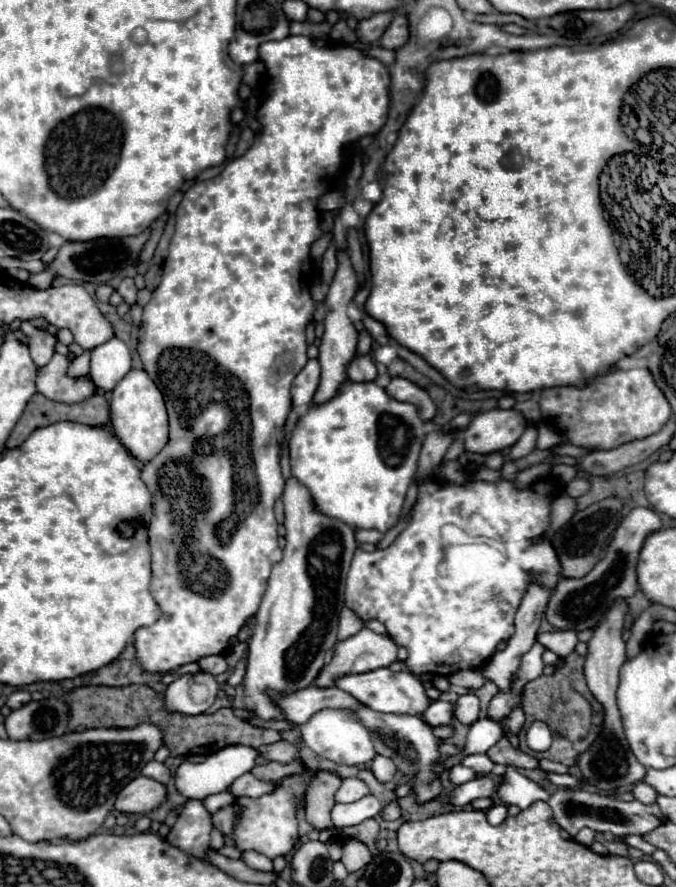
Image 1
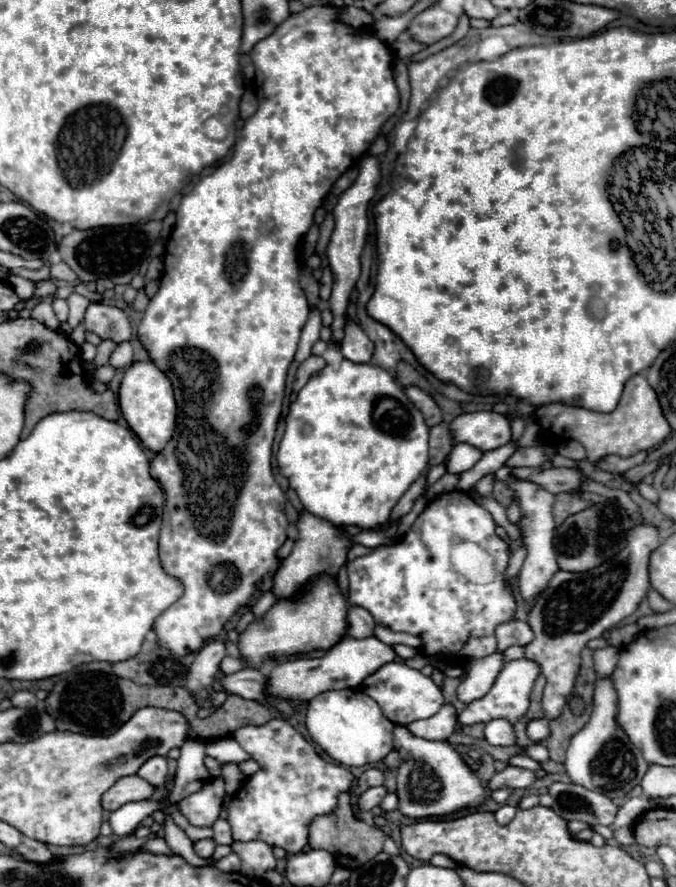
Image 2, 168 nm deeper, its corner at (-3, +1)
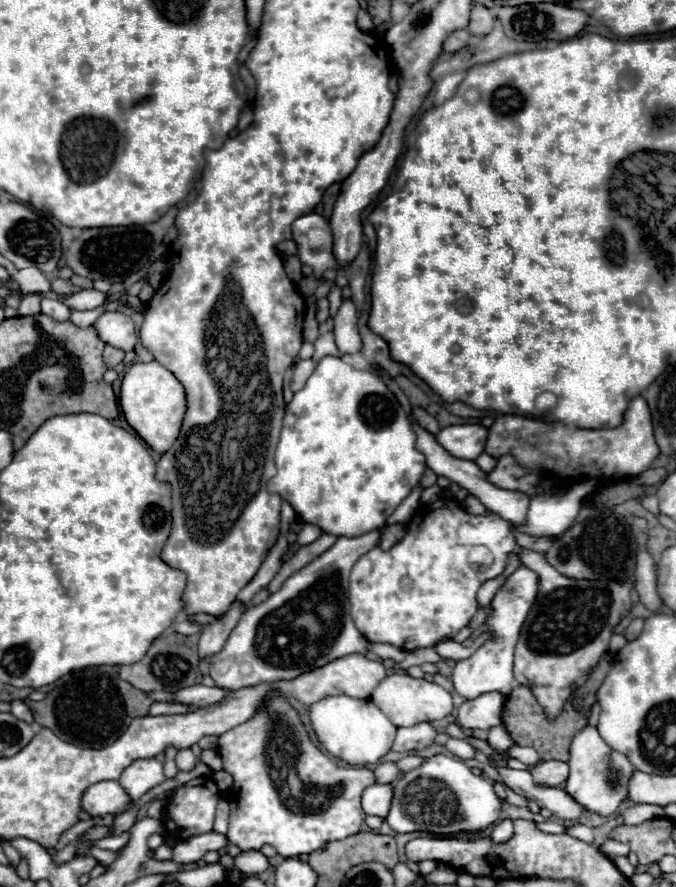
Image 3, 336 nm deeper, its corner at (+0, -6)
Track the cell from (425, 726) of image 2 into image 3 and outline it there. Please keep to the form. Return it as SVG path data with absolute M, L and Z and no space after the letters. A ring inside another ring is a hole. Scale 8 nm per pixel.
M422 722L422 724L410 726L410 728L398 728L392 750L396 750L396 752L424 750L434 744L436 736L438 736L438 730L430 722Z

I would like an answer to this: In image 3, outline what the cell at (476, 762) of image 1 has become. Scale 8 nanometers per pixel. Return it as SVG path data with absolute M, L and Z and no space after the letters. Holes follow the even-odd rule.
M450 738L448 744L446 744L446 748L448 748L454 756L458 756L458 758L462 758L462 760L470 760L470 758L476 756L476 750L474 750L468 742L458 740L458 738Z

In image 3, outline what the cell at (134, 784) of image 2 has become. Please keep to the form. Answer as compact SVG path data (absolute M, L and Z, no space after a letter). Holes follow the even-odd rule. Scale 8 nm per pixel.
M106 780L92 784L82 796L82 808L90 816L118 816L130 806L132 798L120 788L120 782Z

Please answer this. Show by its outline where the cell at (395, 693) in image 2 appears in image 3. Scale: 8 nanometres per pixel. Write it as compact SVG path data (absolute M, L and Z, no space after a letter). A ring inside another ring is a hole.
M406 672L388 674L372 692L370 700L392 720L392 724L400 726L416 726L420 722L432 722L448 716L452 712L452 696L438 684L428 680L416 680Z

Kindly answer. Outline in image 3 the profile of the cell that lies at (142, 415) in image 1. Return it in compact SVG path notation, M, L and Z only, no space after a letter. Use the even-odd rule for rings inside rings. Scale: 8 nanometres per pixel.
M156 360L152 362L136 362L132 364L122 380L120 390L120 408L124 412L126 422L136 430L136 434L158 454L164 454L178 438L182 418L186 412L184 388L176 380L172 372L168 372Z

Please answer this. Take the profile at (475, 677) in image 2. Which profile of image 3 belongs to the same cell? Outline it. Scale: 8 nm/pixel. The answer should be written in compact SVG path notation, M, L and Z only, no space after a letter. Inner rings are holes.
M520 566L508 580L506 584L498 590L498 594L492 598L492 614L488 618L488 628L494 632L494 638L484 642L470 658L456 662L454 672L452 672L452 682L454 688L460 696L464 696L466 700L472 700L480 694L486 692L504 692L510 694L514 688L514 676L512 676L512 652L518 640L518 632L522 622L526 620L526 614L536 598L538 592L538 578L532 570L528 570L526 566Z

